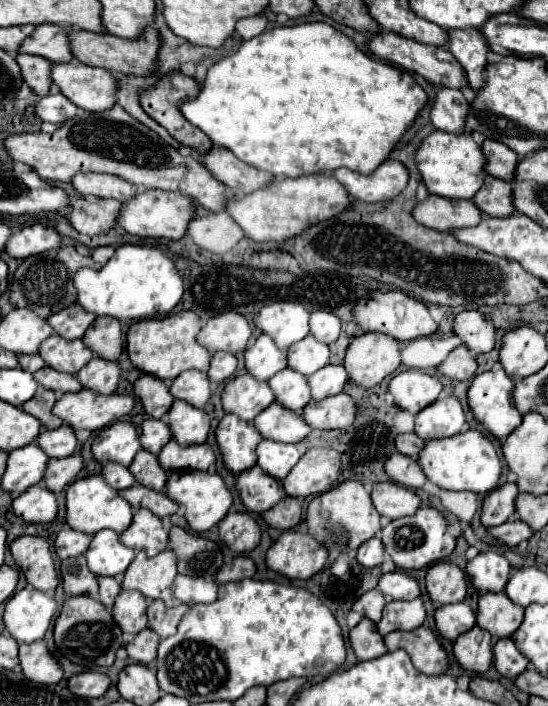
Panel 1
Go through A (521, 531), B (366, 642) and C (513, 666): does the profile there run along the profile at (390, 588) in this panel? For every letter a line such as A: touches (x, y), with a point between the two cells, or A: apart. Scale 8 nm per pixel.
A: apart
B: apart
C: apart

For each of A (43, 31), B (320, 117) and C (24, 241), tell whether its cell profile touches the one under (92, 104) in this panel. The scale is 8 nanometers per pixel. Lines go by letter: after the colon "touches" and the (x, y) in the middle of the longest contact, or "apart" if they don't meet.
A: touches (63, 62)
B: apart
C: apart

